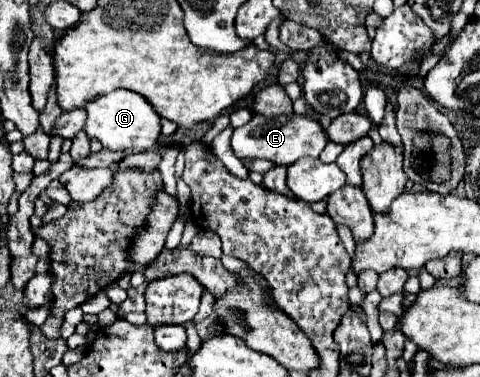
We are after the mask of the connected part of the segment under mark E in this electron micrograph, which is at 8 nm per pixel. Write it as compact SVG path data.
M254 114L246 126L236 128L232 134L232 150L240 160L264 158L278 166L290 166L292 162L296 162L298 158L304 158L304 156L318 158L320 152L324 150L326 142L328 142L328 138L326 138L322 126L318 124L318 120L312 116L300 116L300 114L290 114L290 116L284 114L278 118Z

